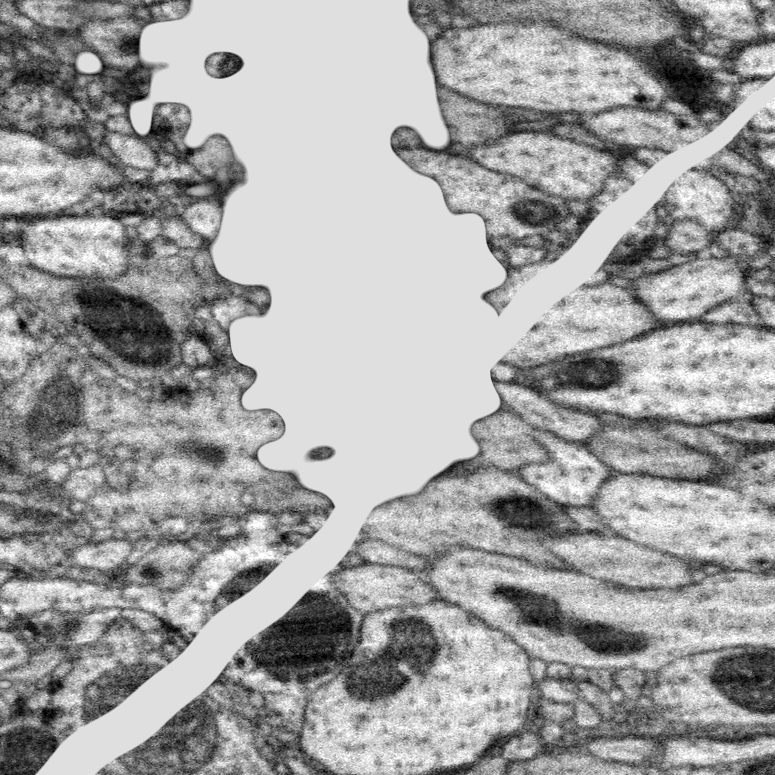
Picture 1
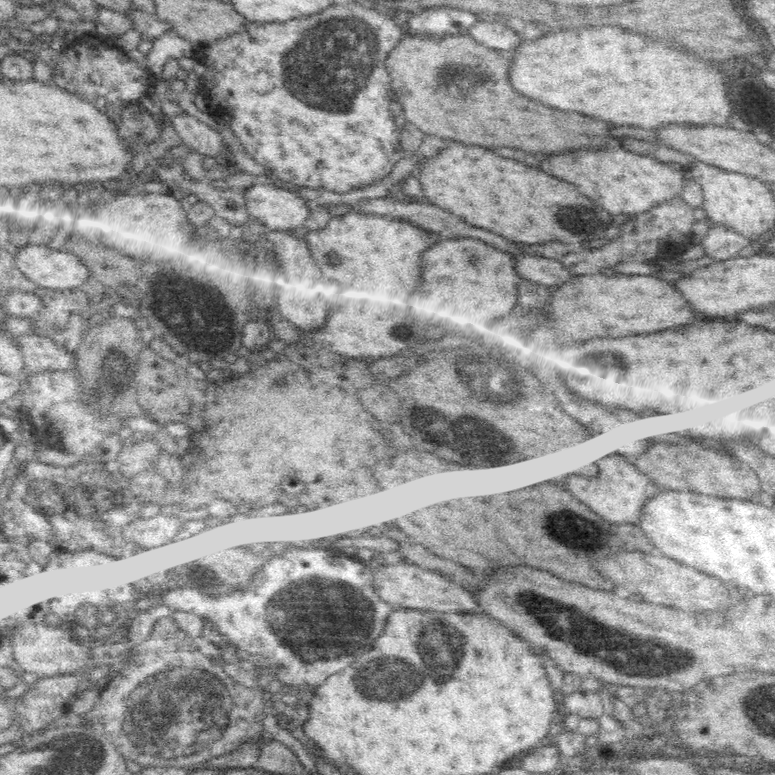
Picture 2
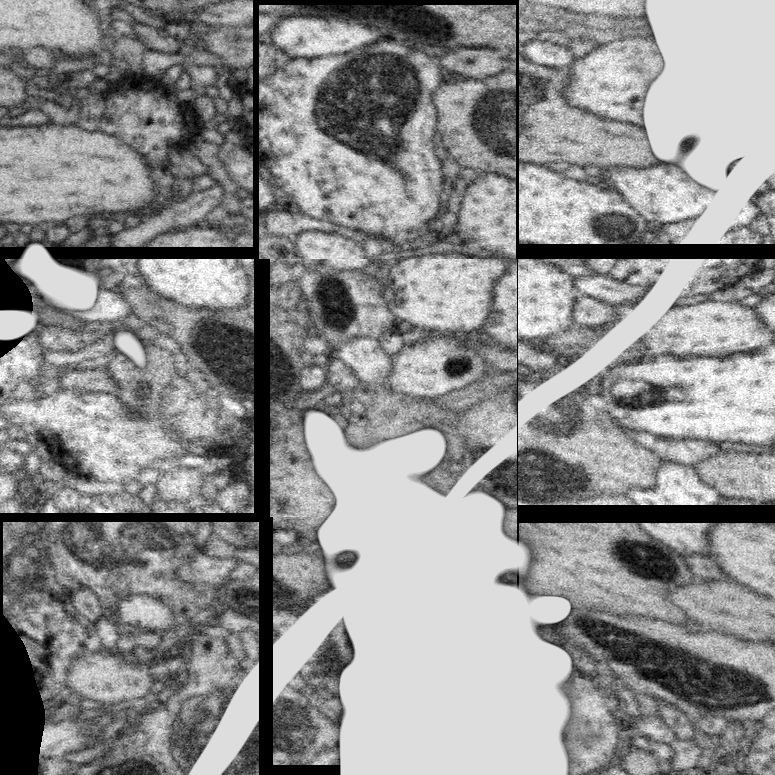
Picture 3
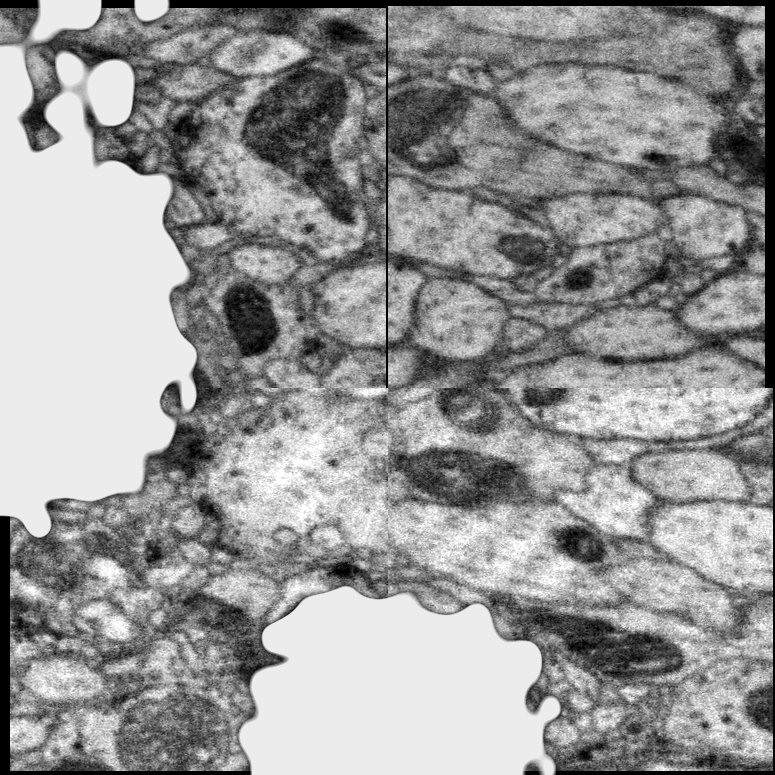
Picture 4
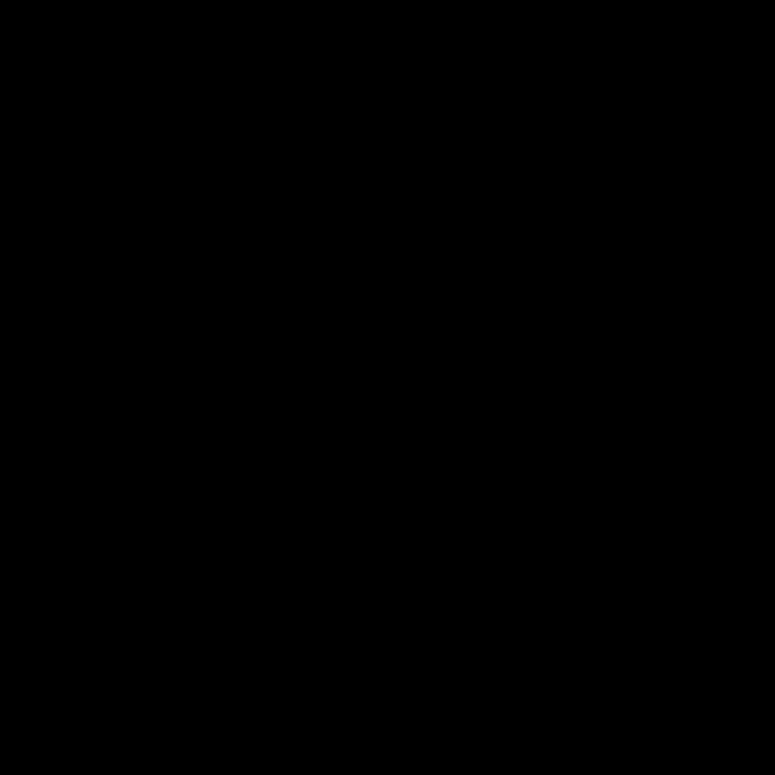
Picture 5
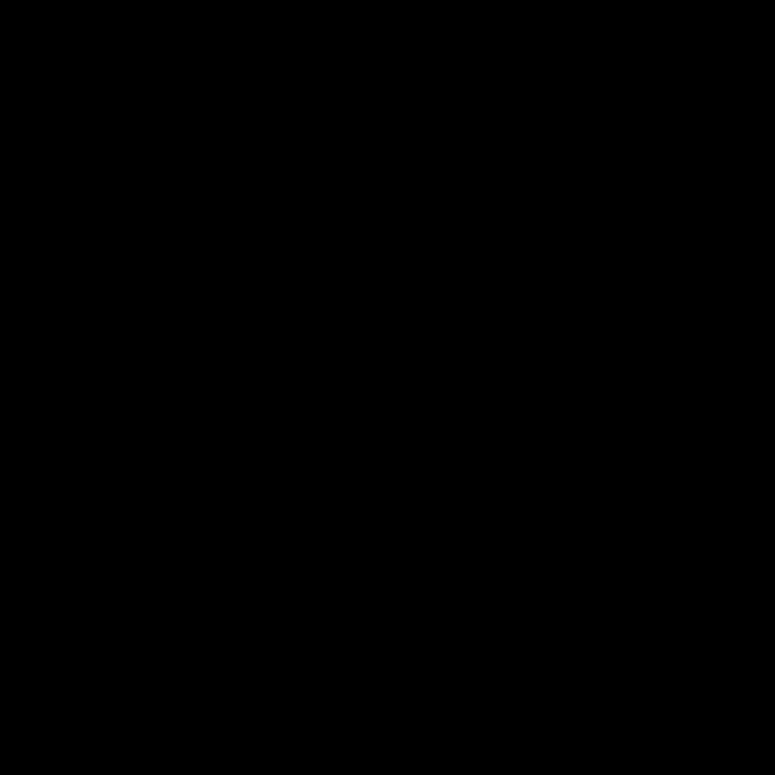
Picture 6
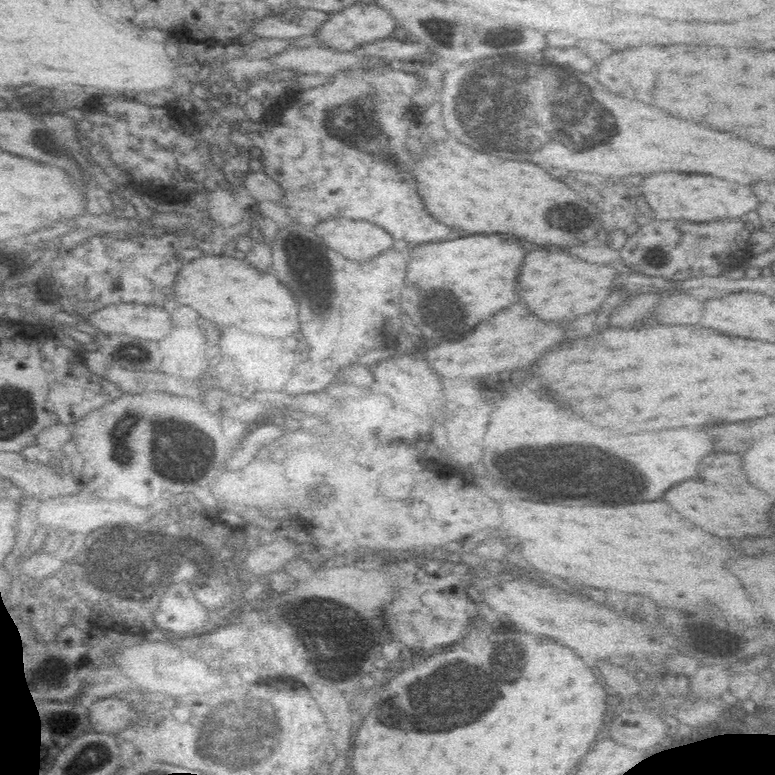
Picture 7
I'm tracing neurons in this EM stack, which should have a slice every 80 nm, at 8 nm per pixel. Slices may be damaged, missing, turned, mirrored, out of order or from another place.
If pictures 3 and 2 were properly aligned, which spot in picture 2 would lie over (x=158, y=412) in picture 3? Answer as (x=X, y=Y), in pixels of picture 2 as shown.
(x=131, y=385)

